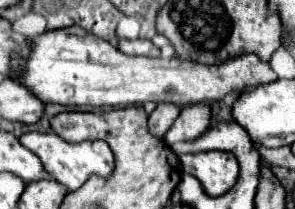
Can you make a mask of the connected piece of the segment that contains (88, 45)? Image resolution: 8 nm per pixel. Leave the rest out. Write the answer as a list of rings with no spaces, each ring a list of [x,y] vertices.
[[[68,27],[68,29],[54,29],[54,31],[46,31],[40,37],[32,37],[32,55],[28,57],[28,63],[16,63],[16,67],[22,69],[20,75],[20,83],[26,83],[26,87],[38,97],[44,99],[44,103],[62,103],[62,105],[144,105],[148,101],[152,103],[176,103],[176,105],[190,105],[190,103],[202,103],[202,101],[220,101],[224,99],[224,95],[228,95],[230,91],[240,91],[240,87],[256,87],[256,85],[264,85],[268,81],[278,79],[278,75],[272,71],[272,67],[268,63],[260,63],[260,59],[256,59],[256,55],[242,55],[240,59],[232,59],[232,63],[226,63],[224,67],[200,67],[200,63],[180,63],[180,59],[172,57],[172,59],[148,59],[148,57],[128,57],[124,53],[120,53],[114,45],[110,45],[104,39],[96,39],[96,35],[88,35],[82,27]]]

